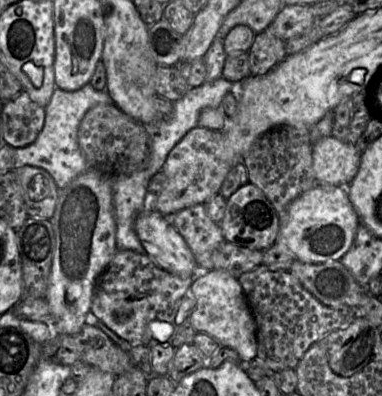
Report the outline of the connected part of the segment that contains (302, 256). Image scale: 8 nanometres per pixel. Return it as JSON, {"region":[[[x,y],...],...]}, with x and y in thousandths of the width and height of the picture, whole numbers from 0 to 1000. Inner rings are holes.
{"region":[[[830,462],[827,470],[770,505],[754,523],[751,540],[736,548],[728,611],[746,616],[775,657],[796,664],[882,659],[921,621],[942,563],[940,543],[921,518],[914,492],[893,472]]]}

